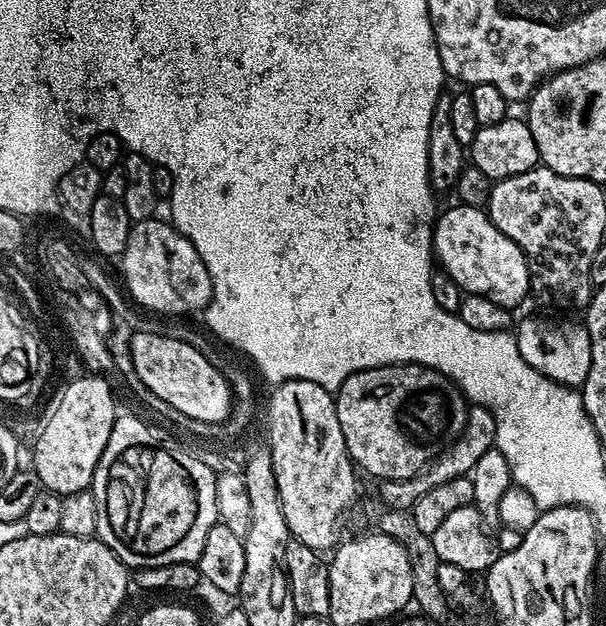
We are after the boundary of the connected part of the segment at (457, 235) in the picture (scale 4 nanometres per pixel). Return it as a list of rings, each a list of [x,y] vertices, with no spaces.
[[[460,202],[454,203],[454,208],[449,208],[445,213],[436,217],[433,225],[433,254],[436,263],[439,265],[440,271],[446,272],[450,278],[460,286],[462,293],[472,294],[474,296],[482,296],[483,298],[491,298],[491,302],[499,302],[499,306],[513,310],[516,304],[521,304],[530,295],[529,290],[529,262],[526,260],[523,250],[519,250],[519,246],[515,246],[515,242],[511,242],[511,238],[507,238],[507,234],[503,234],[503,230],[496,228],[491,222],[488,211],[485,208],[472,208]]]

